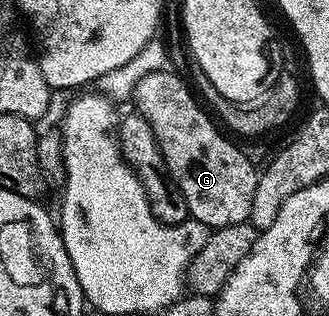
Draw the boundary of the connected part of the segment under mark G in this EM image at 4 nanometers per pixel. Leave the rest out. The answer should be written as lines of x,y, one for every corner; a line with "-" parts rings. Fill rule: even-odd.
170,69
143,77
133,92
132,105
137,105
134,106
136,113
142,114
147,124
151,124
163,152
165,170
187,200
189,218
210,228
249,222
258,167
253,167
252,160
217,131
218,123
195,97
190,83
186,79
185,83
175,73

